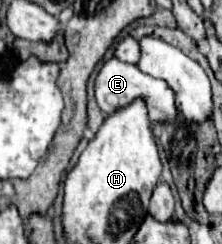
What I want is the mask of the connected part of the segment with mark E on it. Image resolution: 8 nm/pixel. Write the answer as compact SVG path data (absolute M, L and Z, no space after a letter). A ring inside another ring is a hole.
M111 57L109 61L103 63L103 67L99 69L97 73L97 79L95 79L95 99L97 99L97 105L103 113L113 113L117 111L119 107L125 107L129 105L133 99L137 97L145 97L147 99L147 107L149 107L149 117L155 123L159 121L173 121L175 115L177 115L177 107L175 107L175 95L173 91L167 87L165 81L161 79L155 79L151 75L145 75L141 73L135 65L131 63L123 63L115 57Z

